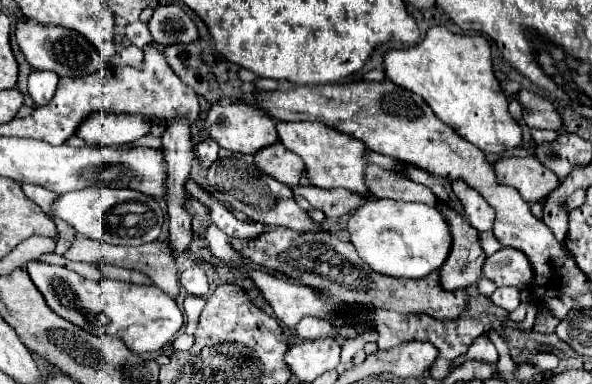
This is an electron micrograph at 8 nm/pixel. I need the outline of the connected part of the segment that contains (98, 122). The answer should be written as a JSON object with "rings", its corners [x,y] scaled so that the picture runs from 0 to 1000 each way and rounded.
{"rings":[[[152,302],[139,333],[132,333],[132,354],[145,375],[166,380],[203,380],[213,370],[226,370],[253,344],[253,323],[240,313],[240,302]]]}

